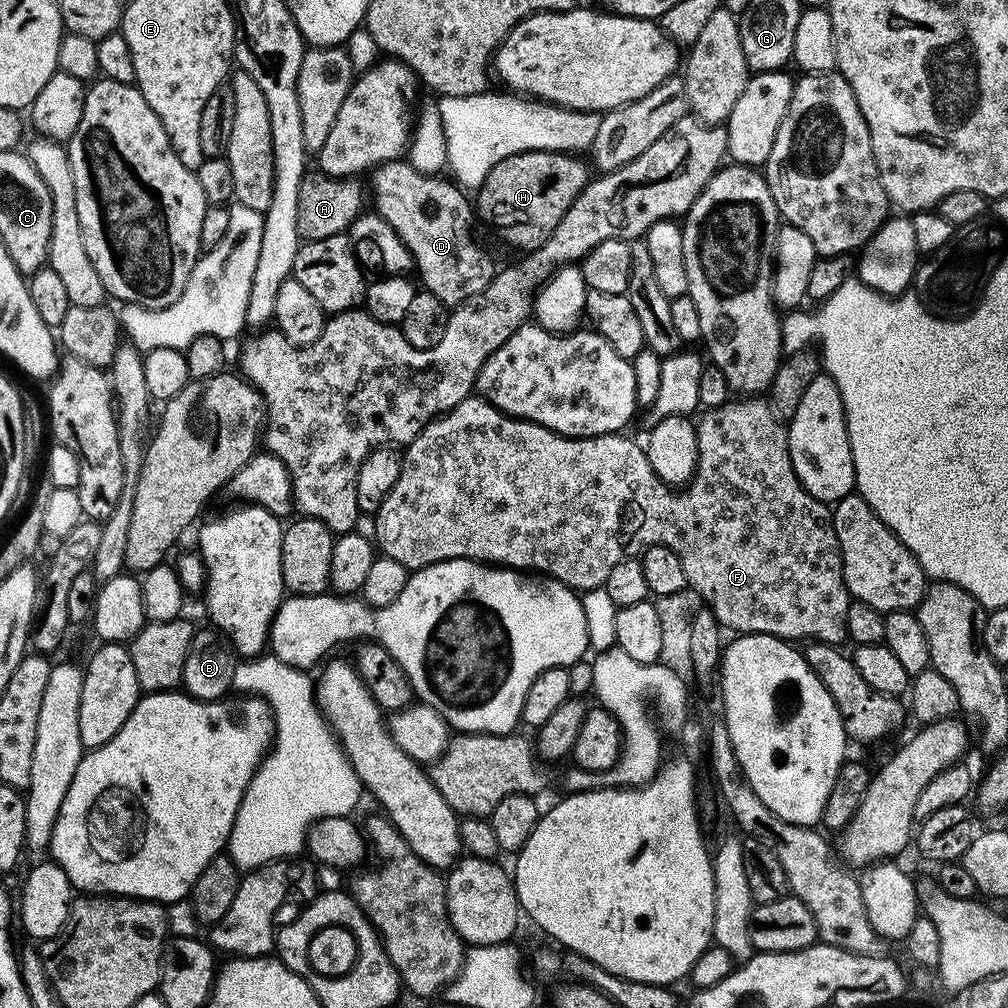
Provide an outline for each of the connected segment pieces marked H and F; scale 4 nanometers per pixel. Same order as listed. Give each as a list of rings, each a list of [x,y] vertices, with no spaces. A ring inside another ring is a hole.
[[[519,152],[502,158],[502,162],[495,164],[490,174],[486,174],[482,186],[475,189],[475,215],[479,219],[481,216],[510,247],[521,248],[519,251],[524,254],[538,250],[552,237],[558,222],[562,222],[562,214],[570,210],[574,198],[578,198],[588,185],[590,168],[580,159],[579,155],[567,152]]]
[[[479,394],[467,396],[465,400],[458,402],[458,406],[431,420],[420,431],[418,438],[414,438],[403,449],[402,470],[398,474],[398,482],[394,482],[390,494],[386,494],[382,506],[374,513],[375,543],[383,555],[394,558],[394,562],[402,562],[402,566],[409,570],[425,568],[443,560],[475,560],[489,566],[543,574],[580,594],[602,588],[606,578],[610,578],[610,570],[614,570],[618,562],[639,557],[644,549],[655,544],[665,544],[670,546],[670,550],[674,550],[674,554],[678,554],[678,558],[682,558],[682,570],[686,570],[688,588],[704,599],[701,601],[711,609],[714,618],[718,618],[721,629],[729,633],[732,631],[732,634],[777,636],[779,640],[789,642],[800,640],[799,642],[843,645],[848,640],[846,610],[850,597],[844,581],[842,554],[832,525],[832,508],[825,501],[811,496],[802,486],[790,458],[785,421],[775,416],[769,401],[764,398],[732,398],[722,406],[707,409],[703,415],[696,424],[696,473],[686,486],[677,490],[661,482],[658,474],[654,474],[643,447],[627,440],[627,435],[559,436],[546,426],[538,426],[529,420],[519,420],[517,416],[507,416]]]

